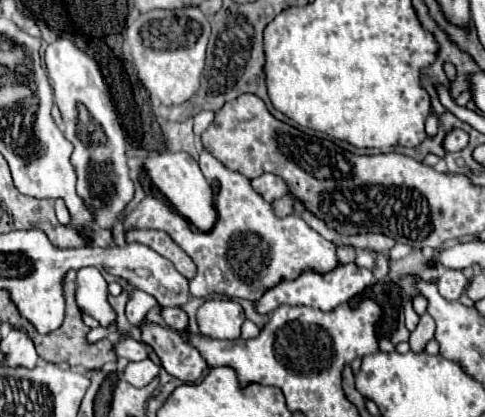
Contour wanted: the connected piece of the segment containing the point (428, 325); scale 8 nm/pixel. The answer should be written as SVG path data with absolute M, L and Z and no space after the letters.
M423 314L421 320L419 320L419 324L417 324L417 328L411 332L411 338L409 338L411 350L415 354L423 352L425 344L433 338L433 334L435 334L435 322L433 322L433 318L429 314Z

